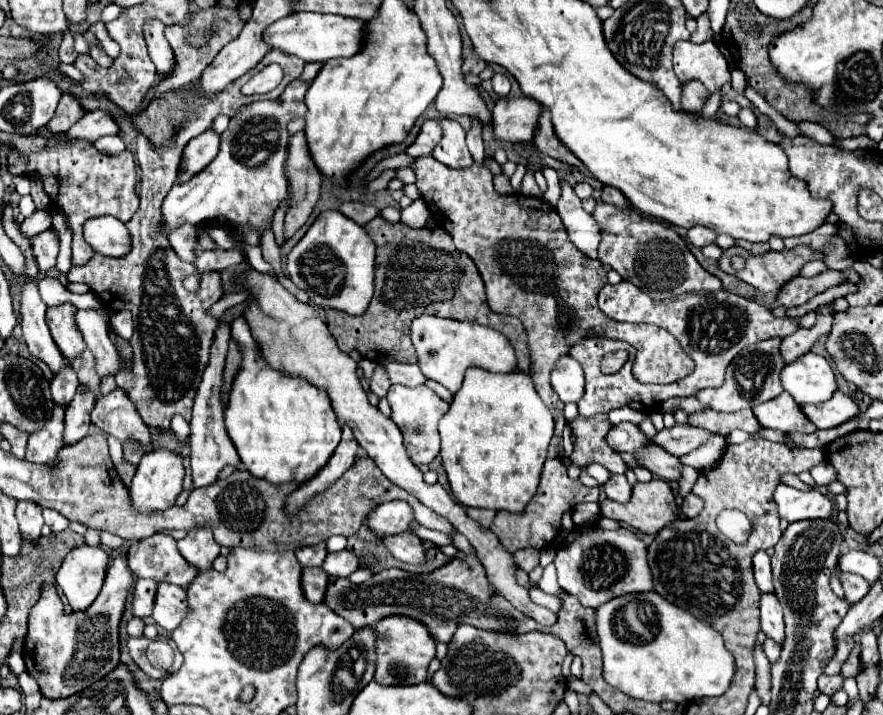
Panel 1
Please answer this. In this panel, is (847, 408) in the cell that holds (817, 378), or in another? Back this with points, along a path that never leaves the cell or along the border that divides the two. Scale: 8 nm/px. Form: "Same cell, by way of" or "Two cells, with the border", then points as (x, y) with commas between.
Two cells, with the border (802, 404), (817, 404), (828, 401), (831, 397), (833, 397), (833, 395), (838, 390)

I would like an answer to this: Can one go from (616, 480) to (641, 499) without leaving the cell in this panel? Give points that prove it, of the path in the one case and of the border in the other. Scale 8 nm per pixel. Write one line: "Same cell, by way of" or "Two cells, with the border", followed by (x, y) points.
Two cells, with the border (608, 498), (612, 499), (614, 502), (625, 504), (626, 502), (630, 501), (633, 486)

